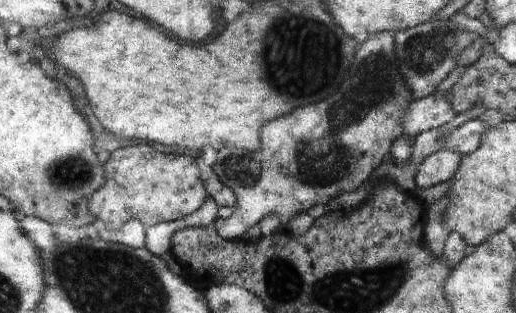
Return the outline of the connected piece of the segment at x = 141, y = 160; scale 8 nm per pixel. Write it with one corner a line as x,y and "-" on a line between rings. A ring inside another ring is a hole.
143,144
141,148
131,148
131,156
127,156
127,154
123,156
123,152
125,152
125,150
117,150
117,152
115,152
115,154
113,154
113,156
111,156
106,162
108,174
107,184
101,191
94,195
90,204
90,209
95,213
95,216
98,216
100,220
103,220
108,229
118,231
133,219
139,219
141,222
144,222
147,228
157,226
158,224
161,224
161,222
173,222
173,220
185,218
185,216
189,216
189,214
193,214
194,212
197,212
197,210
201,210
201,208
203,208
203,204
207,202
210,192
203,180
199,163
197,162
197,159
193,158
193,156
190,156
189,154
180,154
177,156
175,152
167,152
167,148
163,148
163,144

